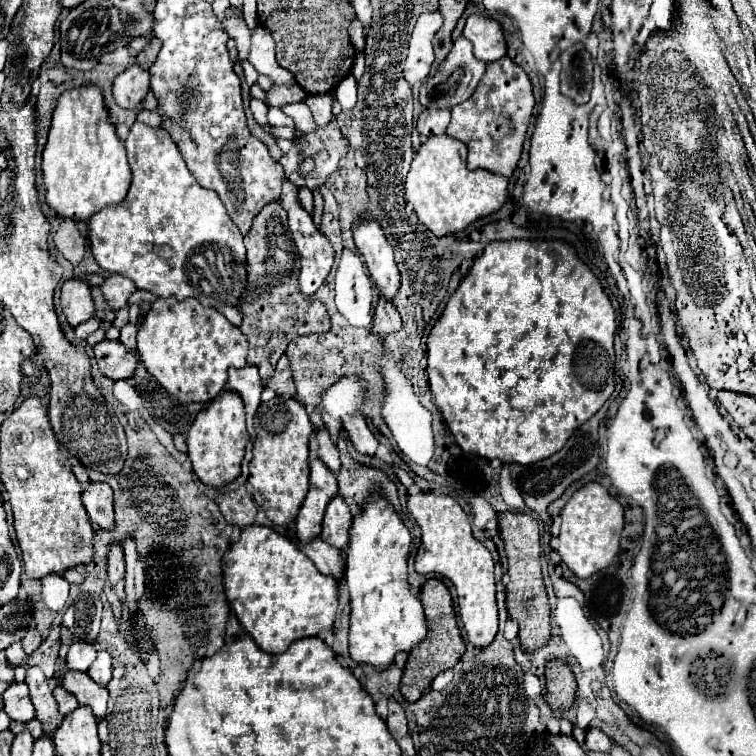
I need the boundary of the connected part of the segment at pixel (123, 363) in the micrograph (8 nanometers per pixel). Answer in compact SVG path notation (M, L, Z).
M102 340L94 346L94 358L100 372L112 380L128 380L138 366L136 356L124 348L122 342Z

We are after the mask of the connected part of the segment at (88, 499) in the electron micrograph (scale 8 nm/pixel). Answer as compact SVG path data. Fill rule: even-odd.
M92 482L90 488L82 494L86 512L98 528L112 530L114 528L114 502L112 502L112 490L108 484Z

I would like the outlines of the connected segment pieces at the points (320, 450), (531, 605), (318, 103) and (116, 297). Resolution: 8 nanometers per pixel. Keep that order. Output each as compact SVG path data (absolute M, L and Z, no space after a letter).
M326 426L314 428L312 438L310 438L310 450L316 452L316 456L318 456L334 474L340 472L338 450L336 450L336 444L330 440L330 434L328 434Z
M498 512L498 530L504 542L504 550L508 556L508 576L510 582L506 586L506 608L512 618L520 624L520 642L524 650L538 650L546 646L550 640L550 604L548 594L542 582L540 572L540 534L538 522L522 512Z
M312 94L306 98L306 104L318 126L326 126L332 120L332 94Z
M108 276L106 282L102 284L102 292L104 292L104 298L108 300L110 308L114 310L120 310L122 306L126 306L128 298L136 292L138 288L134 286L134 282L126 276Z

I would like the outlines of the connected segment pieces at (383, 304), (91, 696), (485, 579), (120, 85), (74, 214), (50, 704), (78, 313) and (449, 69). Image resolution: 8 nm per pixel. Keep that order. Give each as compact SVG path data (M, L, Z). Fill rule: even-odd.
M386 298L378 300L378 306L374 310L374 334L392 334L400 328L400 314L394 306L394 302L386 302Z
M66 668L66 674L62 678L62 686L78 698L82 706L90 706L94 716L98 720L106 718L106 702L108 702L108 690L98 686L88 674L72 672Z
M418 492L408 496L408 512L422 530L422 544L416 556L416 572L434 570L448 578L462 602L462 624L468 640L476 648L488 646L498 632L498 608L496 608L496 586L494 586L494 562L482 542L472 536L468 516L450 496L436 496L434 492Z
M132 64L114 80L114 100L126 110L142 110L142 100L150 90L150 74Z
M80 86L74 90L66 90L58 96L54 112L52 112L52 126L48 134L48 142L44 148L42 158L44 170L44 186L46 186L46 202L58 216L66 216L74 222L88 220L92 214L102 210L104 206L118 204L126 198L130 188L130 166L126 160L124 142L116 136L114 124L108 120L108 112L104 106L104 98L98 86Z
M30 666L26 670L26 684L30 688L30 700L34 704L36 718L42 722L46 736L54 738L54 730L58 730L58 724L62 724L62 714L58 712L58 704L52 694L54 686L50 686L38 666Z
M72 278L72 280L64 282L60 302L62 302L62 308L64 308L66 320L74 328L94 316L94 302L92 302L90 286L82 280Z
M460 36L454 42L450 54L438 66L438 72L434 74L434 78L428 78L422 84L422 88L420 88L420 104L424 108L454 108L454 106L458 106L458 102L466 102L474 94L480 78L484 76L484 70L486 70L486 64L474 56L472 42L468 38L464 38L464 36Z

